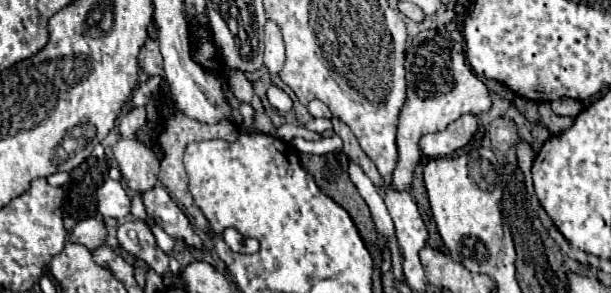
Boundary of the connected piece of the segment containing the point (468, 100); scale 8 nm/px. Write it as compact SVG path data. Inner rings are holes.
M435 29L421 31L413 41L405 57L405 69L407 69L407 101L401 111L399 129L397 129L397 149L399 149L399 161L393 173L393 187L395 189L407 189L413 179L413 169L421 159L421 151L417 149L417 141L425 133L443 131L451 121L459 119L465 113L481 115L491 109L491 97L489 89L483 81L477 79L477 75L471 71L471 67L465 61L463 51L463 35L461 31L453 33L441 33Z

